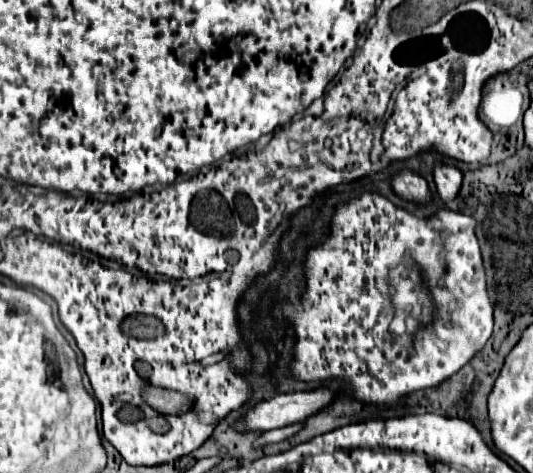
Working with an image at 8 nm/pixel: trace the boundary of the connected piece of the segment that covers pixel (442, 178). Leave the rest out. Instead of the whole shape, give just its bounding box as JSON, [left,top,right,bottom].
[435,163,463,201]

